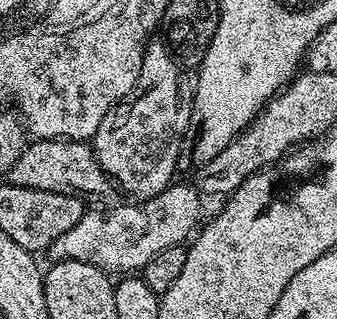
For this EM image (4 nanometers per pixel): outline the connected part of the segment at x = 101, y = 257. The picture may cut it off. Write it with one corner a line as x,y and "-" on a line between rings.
171,183
170,187
151,200
125,202
115,208
98,208
95,212
94,209
87,210
80,222
68,230
68,234
60,234
60,238
50,244
49,259
54,262
88,262
107,274
134,274
152,262
160,250
168,250
168,246
177,244
185,245
203,219
204,200
197,188
189,183
178,183

